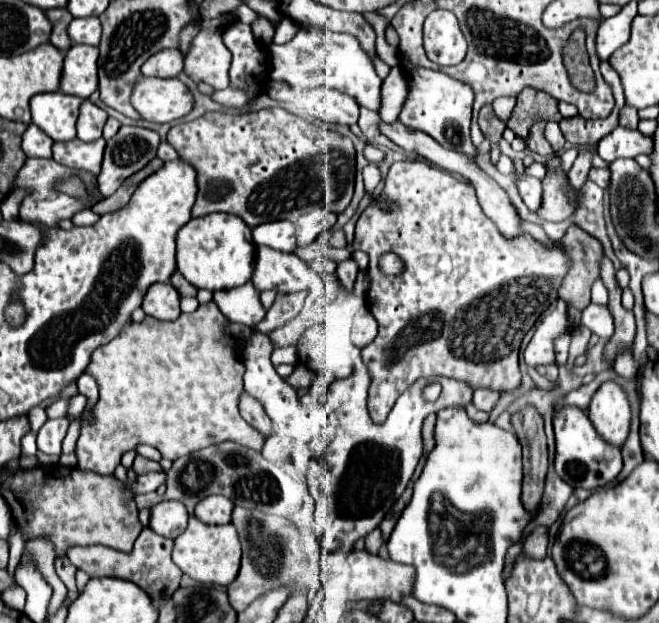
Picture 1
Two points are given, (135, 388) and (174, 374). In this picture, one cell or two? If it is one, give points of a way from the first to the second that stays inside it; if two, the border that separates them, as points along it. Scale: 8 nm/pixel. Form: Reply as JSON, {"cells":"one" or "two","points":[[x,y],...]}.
{"cells":"one","points":[[156,387]]}

